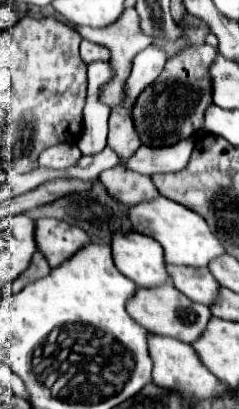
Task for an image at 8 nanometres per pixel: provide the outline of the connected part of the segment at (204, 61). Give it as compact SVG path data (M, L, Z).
M201 44L201 46L189 46L175 58L167 60L155 84L145 88L145 92L139 96L133 110L135 126L143 144L171 146L201 130L203 114L207 106L211 106L213 102L209 66L213 64L215 54L217 54L217 48L209 44Z

